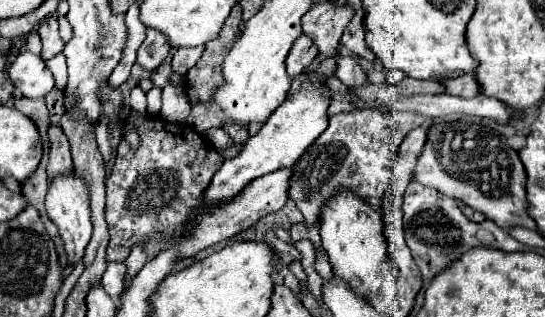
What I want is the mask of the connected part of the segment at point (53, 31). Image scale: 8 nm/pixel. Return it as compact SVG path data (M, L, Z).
M48 17L42 27L40 27L40 39L42 39L42 59L52 59L54 55L62 53L66 43L62 41L60 33L58 33L58 21L56 17Z

